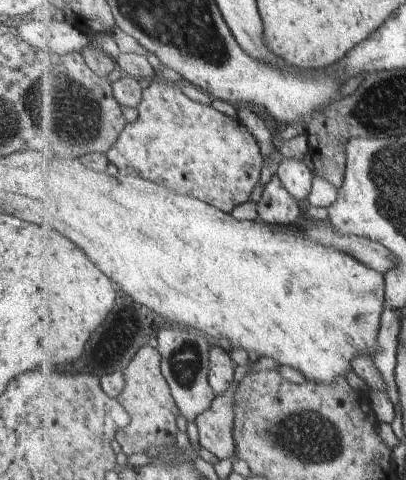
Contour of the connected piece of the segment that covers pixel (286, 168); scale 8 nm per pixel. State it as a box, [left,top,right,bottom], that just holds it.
[276,158,313,200]

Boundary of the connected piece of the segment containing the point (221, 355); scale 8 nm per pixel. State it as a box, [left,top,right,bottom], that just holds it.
[208,340,237,395]

